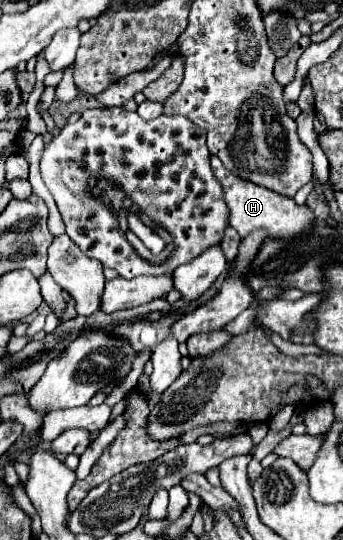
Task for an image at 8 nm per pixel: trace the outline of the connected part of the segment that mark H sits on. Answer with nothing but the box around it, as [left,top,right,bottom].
[212,157,314,239]

